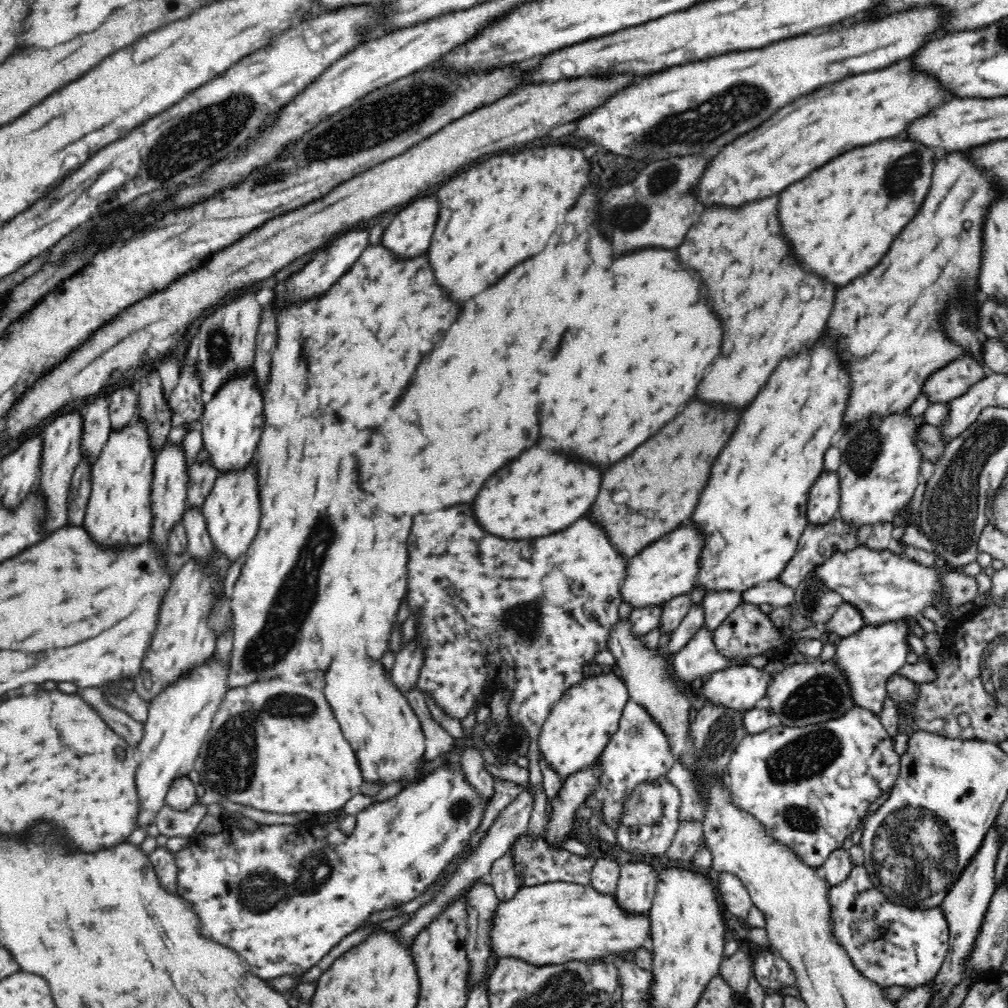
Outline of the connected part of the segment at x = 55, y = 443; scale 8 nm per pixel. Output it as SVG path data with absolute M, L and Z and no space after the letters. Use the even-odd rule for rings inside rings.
M72 410L52 418L40 432L42 452L41 470L37 486L46 499L47 514L43 530L46 536L60 526L66 526L68 518L68 490L71 489L72 475L81 460L81 438L83 437L83 412Z

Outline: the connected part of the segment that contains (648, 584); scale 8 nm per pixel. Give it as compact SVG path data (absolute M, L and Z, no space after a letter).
M691 519L656 542L652 542L627 564L627 573L620 585L621 600L633 606L663 606L671 598L689 594L696 586L699 573L699 558L705 540Z

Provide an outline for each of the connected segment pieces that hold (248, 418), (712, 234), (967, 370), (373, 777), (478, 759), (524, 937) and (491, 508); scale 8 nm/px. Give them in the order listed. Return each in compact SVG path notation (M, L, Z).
M253 368L228 378L228 382L220 386L210 402L205 403L200 420L203 448L208 451L209 463L217 468L219 474L244 470L254 461L264 421L263 393L257 386Z
M770 196L766 200L746 204L744 208L736 210L706 210L704 207L700 209L698 226L692 226L686 234L686 240L678 246L680 262L684 262L684 266L692 268L694 272L700 272L704 292L708 294L708 300L712 302L716 315L722 318L722 352L696 390L696 398L708 404L746 408L756 398L762 384L768 382L776 366L784 358L788 358L788 354L800 354L816 342L834 308L838 287L824 284L818 276L804 272L798 266L798 262L782 240L782 228L776 216L776 208L778 196Z
M960 357L927 378L921 390L931 404L950 402L962 396L973 384L989 373L983 362L970 357Z
M340 658L330 666L324 690L346 741L354 748L366 782L382 785L401 782L406 787L416 785L432 773L421 776L427 762L424 759L425 735L408 699L390 678L391 673L384 672L380 662L374 662L366 670L364 662L352 664L352 658Z
M482 742L481 746L477 746L475 748L467 748L465 747L463 752L461 753L461 766L462 771L464 771L464 777L468 780L468 785L472 785L475 788L475 791L479 794L479 797L483 802L489 802L494 793L494 778L490 773L488 773L488 769L486 769L486 762L484 758L480 754L482 751L482 746L484 742Z
M548 882L521 886L507 901L499 901L490 927L493 958L513 956L534 966L588 961L650 946L648 914L629 914L612 894L600 894L592 885Z
M532 448L512 464L500 468L474 500L476 522L500 538L528 540L548 536L568 528L594 504L600 490L602 472L570 460Z

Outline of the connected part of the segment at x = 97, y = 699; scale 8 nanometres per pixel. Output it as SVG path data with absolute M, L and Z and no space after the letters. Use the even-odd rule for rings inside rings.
M86 687L86 690L80 692L82 700L88 702L96 713L100 714L100 718L110 726L110 729L124 739L126 743L136 747L144 737L144 724L136 722L126 712L122 712L113 708L104 692L98 690L99 687Z

